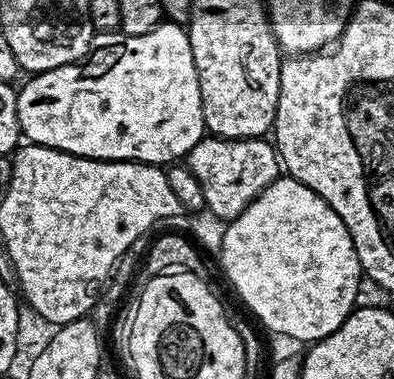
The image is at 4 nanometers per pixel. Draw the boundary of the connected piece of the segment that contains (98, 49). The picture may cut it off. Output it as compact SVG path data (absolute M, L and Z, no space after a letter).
M167 20L160 22L150 32L142 32L142 36L130 36L123 32L100 32L93 37L92 40L92 51L88 57L78 61L72 62L68 66L62 68L54 68L53 70L44 70L41 74L33 74L27 79L29 82L24 87L19 87L16 95L16 111L18 112L18 124L20 125L21 135L29 143L38 146L49 146L55 150L61 150L67 154L74 154L77 158L98 158L101 162L147 162L149 166L163 167L165 164L175 163L177 160L185 159L189 152L194 148L194 144L198 144L206 136L204 128L204 113L202 112L202 92L198 88L198 72L194 68L194 52L190 52L190 40L188 39L187 29L173 22Z

